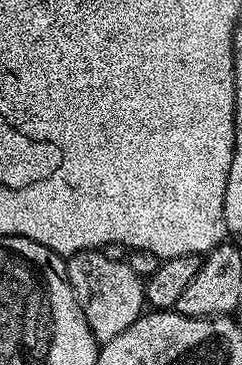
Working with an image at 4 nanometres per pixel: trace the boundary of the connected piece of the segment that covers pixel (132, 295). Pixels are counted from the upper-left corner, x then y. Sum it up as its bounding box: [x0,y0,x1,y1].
[68,250,146,344]

